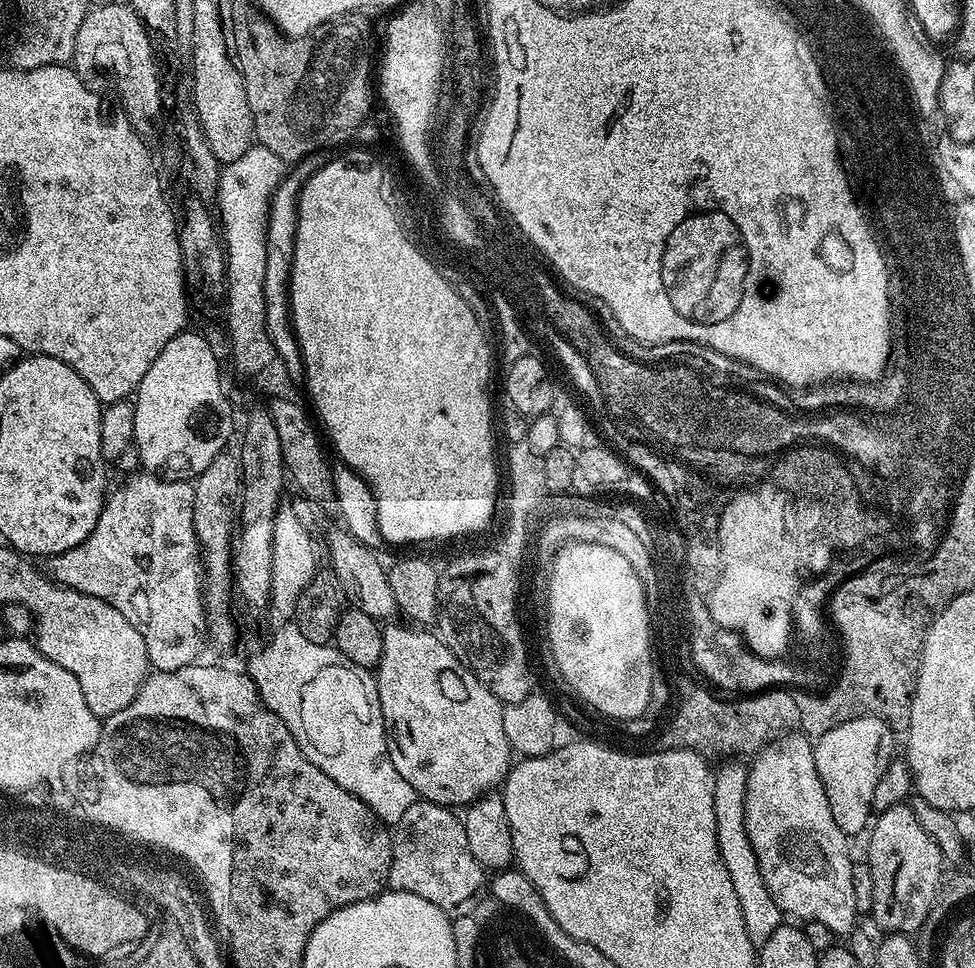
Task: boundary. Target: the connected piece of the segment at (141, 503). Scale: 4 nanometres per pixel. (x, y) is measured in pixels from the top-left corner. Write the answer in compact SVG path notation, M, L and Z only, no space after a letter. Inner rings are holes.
M140 470L137 476L130 477L113 496L111 493L107 497L102 514L90 535L78 546L51 557L47 561L48 568L46 567L46 572L56 583L63 584L66 588L78 590L82 594L90 594L94 598L102 598L102 602L114 606L114 610L118 610L118 614L122 614L122 618L126 618L126 622L130 622L130 626L134 626L134 630L138 630L138 634L142 634L142 642L146 642L146 654L148 655L149 665L157 672L173 672L174 670L182 670L182 666L190 666L201 659L200 651L204 648L204 636L206 640L204 570L202 567L200 543L194 530L194 514L190 503L189 485L187 483L185 485L179 484L181 481L176 478L168 478L170 480L163 484L159 478L159 475L153 474L148 470Z

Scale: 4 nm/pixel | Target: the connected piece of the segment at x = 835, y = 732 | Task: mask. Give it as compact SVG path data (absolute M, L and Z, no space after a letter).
M863 716L842 722L842 726L834 726L826 730L826 734L815 737L814 766L822 780L834 821L848 838L854 838L860 831L863 833L873 819L874 790L882 774L886 774L886 766L894 759L892 732L893 725L882 718Z

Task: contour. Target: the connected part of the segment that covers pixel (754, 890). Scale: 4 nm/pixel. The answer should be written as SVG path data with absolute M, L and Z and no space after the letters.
M724 762L721 768L715 769L714 775L714 822L718 834L718 850L722 854L722 862L726 862L726 871L730 874L730 883L738 894L738 906L742 906L742 922L746 922L746 934L750 934L750 942L759 950L766 943L770 934L778 930L782 923L780 908L770 898L770 890L766 890L766 882L762 882L762 870L758 870L758 858L754 854L754 846L748 837L748 826L744 818L744 810L748 803L749 769L740 762Z

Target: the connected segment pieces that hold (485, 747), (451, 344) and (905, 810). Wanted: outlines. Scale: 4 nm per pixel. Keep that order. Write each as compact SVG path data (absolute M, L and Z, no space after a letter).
M396 623L383 625L382 654L374 672L394 770L410 782L419 799L445 806L467 806L503 785L514 763L514 753L506 742L506 730L502 730L505 705L478 682L470 669L458 662L435 631Z
M340 154L340 155L337 155L337 158L336 158L336 157L335 157L335 158L332 158L332 159L329 159L329 161L328 161L328 164L327 164L327 165L326 165L326 166L322 166L322 167L321 167L321 168L320 168L320 169L318 169L318 170L317 170L317 172L315 172L315 174L314 174L314 175L312 175L312 176L311 176L311 178L310 178L310 179L308 179L308 181L307 181L307 182L306 182L306 186L305 186L305 187L304 187L304 188L303 188L303 189L302 189L302 191L300 191L300 209L299 209L299 210L298 210L298 226L297 226L297 227L296 227L296 241L295 241L295 242L294 242L294 254L293 254L293 255L292 255L292 274L291 274L291 277L290 277L290 319L291 319L291 321L292 321L292 331L293 331L293 332L295 332L295 334L296 334L296 340L297 340L297 342L298 342L298 343L299 343L299 344L300 344L300 353L301 353L301 354L302 354L302 358L303 358L303 359L304 359L304 375L305 375L305 377L306 377L306 385L307 385L307 384L308 384L308 392L309 392L309 394L310 394L310 395L312 395L312 404L313 404L313 406L314 406L314 407L316 407L316 412L317 412L317 413L316 413L316 412L315 412L315 415L316 415L316 416L317 416L317 417L318 417L318 420L319 420L319 416L318 416L318 415L320 415L320 420L321 420L321 421L320 421L320 420L319 420L319 423L320 423L320 424L321 424L321 425L322 425L322 428L323 428L323 424L322 424L322 423L324 423L324 428L325 428L325 430L326 430L326 431L328 431L328 436L329 436L329 438L330 438L330 439L332 439L332 444L333 444L333 446L334 446L334 447L336 447L336 452L337 452L337 454L338 454L338 455L340 455L340 456L341 456L341 458L339 458L339 459L340 459L340 460L341 460L341 461L343 461L343 463L344 463L344 464L345 464L345 465L347 465L347 466L348 466L348 467L349 467L349 468L351 468L351 469L352 469L352 470L353 470L353 471L355 471L355 472L356 472L356 473L357 473L357 475L359 475L359 476L363 476L363 478L364 478L364 481L366 481L366 482L367 482L367 483L368 483L368 485L369 485L369 487L371 487L371 488L372 488L372 494L373 494L373 496L374 496L374 498L375 498L375 499L376 499L376 502L377 502L377 520L378 520L378 526L379 526L379 527L380 527L380 528L381 528L381 538L382 538L382 540L383 540L383 541L384 541L384 542L387 542L387 543L388 543L388 544L390 544L390 543L392 543L392 544L412 544L412 543L414 543L414 542L415 542L415 540L448 540L448 539L450 539L450 538L451 538L451 536L468 536L468 535L470 535L470 534L471 534L471 532L480 532L480 531L482 531L482 530L483 530L483 528L484 528L484 527L486 527L486 526L487 526L487 524L488 524L488 523L490 523L490 522L491 522L491 520L492 520L492 515L494 515L494 514L495 514L495 512L496 512L496 507L498 507L498 506L497 506L497 503L496 503L496 502L495 502L495 501L492 501L492 499L491 499L491 498L490 498L490 450L489 450L489 448L488 448L488 439L490 439L490 438L491 438L491 437L492 437L492 436L494 436L494 429L492 429L492 422L493 422L493 426L494 426L494 412L493 412L493 416L492 416L492 396L491 396L491 394L490 394L490 393L488 393L488 392L487 392L487 390L486 390L486 389L484 389L484 388L488 388L488 387L490 387L490 386L491 386L491 384L492 384L492 376L494 376L494 369L493 369L493 345L492 345L492 344L491 344L491 343L489 343L489 342L488 342L488 341L486 341L486 340L480 340L480 331L479 331L479 330L477 330L477 328L476 328L476 323L477 323L477 322L476 322L476 320L472 320L472 316L471 316L471 314L469 314L469 313L468 313L468 308L464 308L464 304L460 304L460 300L456 300L456 296L452 296L452 292L448 292L448 288L444 288L444 284L440 284L440 276L436 276L436 272L432 272L432 268L428 268L428 264L424 264L424 260L420 260L420 256L416 256L416 252L412 252L412 248L408 248L408 244L404 244L404 240L400 240L400 232L396 232L396 224L392 224L392 216L388 216L388 208L384 208L384 200L380 200L380 192L376 192L376 172L372 172L372 168L364 168L364 164L352 164L352 163L351 163L351 162L346 162L346 158L345 158L345 156L344 156L344 154Z
M907 803L890 806L890 810L879 813L867 836L866 863L874 878L870 916L878 916L887 928L915 927L928 908L936 875L942 870L942 857L938 846L934 846L934 838L922 830L914 810Z

